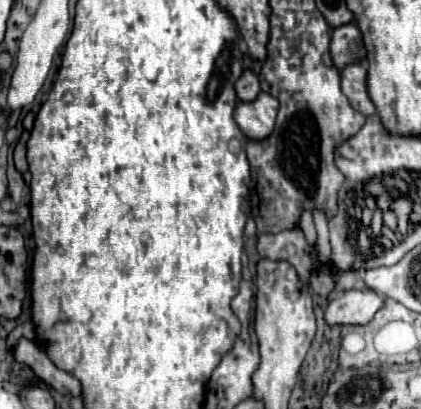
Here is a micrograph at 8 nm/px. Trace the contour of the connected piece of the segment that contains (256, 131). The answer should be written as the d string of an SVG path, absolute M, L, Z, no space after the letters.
M259 93L255 101L241 103L235 109L235 123L245 137L261 141L273 133L279 101L269 93Z

